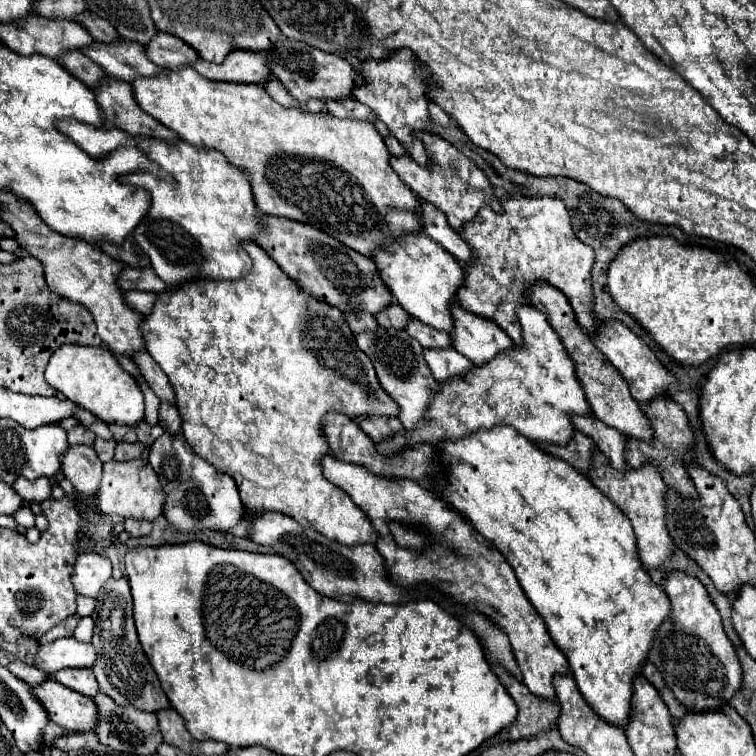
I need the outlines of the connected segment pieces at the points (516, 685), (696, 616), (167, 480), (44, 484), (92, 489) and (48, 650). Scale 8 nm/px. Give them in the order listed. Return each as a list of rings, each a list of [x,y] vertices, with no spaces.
[[[493,666],[493,670],[519,708],[517,722],[509,728],[509,740],[533,738],[539,732],[547,732],[555,728],[555,720],[559,718],[559,712],[561,712],[561,706],[557,702],[539,700],[535,694],[531,694],[525,688],[523,682],[517,682],[505,668]]]
[[[673,572],[671,576],[667,576],[663,588],[673,604],[673,610],[671,610],[671,618],[665,620],[665,624],[661,624],[661,628],[655,634],[649,660],[657,666],[663,680],[673,690],[675,698],[687,710],[691,710],[691,712],[719,710],[723,704],[727,704],[737,694],[737,688],[741,686],[741,662],[737,660],[737,652],[735,652],[731,640],[725,636],[725,630],[721,624],[721,614],[719,614],[717,606],[713,604],[713,600],[709,600],[709,592],[705,590],[705,586],[693,574]]]
[[[163,434],[151,444],[149,462],[155,474],[161,480],[161,486],[167,494],[165,518],[173,524],[175,530],[181,532],[197,532],[197,530],[229,530],[241,522],[245,516],[245,506],[239,500],[239,492],[235,480],[229,474],[217,472],[207,460],[195,456],[191,466],[183,466],[173,448],[173,436]]]
[[[17,478],[17,482],[13,484],[15,492],[27,500],[27,502],[45,502],[51,498],[51,482],[47,478],[39,478],[35,482],[31,480],[25,480],[25,478]]]
[[[71,446],[61,460],[65,478],[71,480],[75,490],[85,496],[95,496],[101,486],[103,464],[91,446]]]
[[[59,638],[51,644],[41,644],[35,654],[35,666],[53,674],[63,668],[93,668],[97,652],[93,644],[77,642],[75,638]]]

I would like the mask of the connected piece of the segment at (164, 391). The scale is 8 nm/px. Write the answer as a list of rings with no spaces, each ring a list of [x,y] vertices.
[[[137,352],[135,356],[135,362],[145,378],[145,382],[151,386],[151,390],[159,396],[161,402],[167,402],[171,406],[175,406],[175,392],[173,392],[173,386],[169,384],[169,378],[165,376],[165,372],[161,370],[161,366],[155,364],[155,360],[147,354],[147,352]]]

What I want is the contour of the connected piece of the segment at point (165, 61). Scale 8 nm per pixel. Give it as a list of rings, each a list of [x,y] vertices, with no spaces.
[[[157,32],[157,36],[145,48],[157,66],[173,72],[179,72],[183,66],[193,66],[197,60],[201,60],[197,52],[189,48],[189,44],[177,40],[177,36],[169,36],[167,32]]]

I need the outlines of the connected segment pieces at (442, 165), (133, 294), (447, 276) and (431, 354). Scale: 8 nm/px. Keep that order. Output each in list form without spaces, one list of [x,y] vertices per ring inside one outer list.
[[[417,132],[417,138],[423,140],[431,166],[419,166],[411,156],[403,156],[403,158],[391,158],[391,166],[397,172],[397,176],[425,202],[431,202],[435,208],[439,208],[441,212],[445,212],[451,228],[455,232],[461,232],[461,228],[465,226],[465,222],[469,222],[471,218],[477,216],[477,212],[489,204],[491,200],[495,200],[493,194],[493,186],[489,182],[489,178],[485,176],[485,172],[481,168],[477,168],[477,164],[473,160],[469,160],[461,150],[457,150],[451,142],[447,142],[445,138],[433,134],[433,132]]]
[[[129,290],[125,292],[125,300],[131,308],[135,308],[141,314],[149,314],[157,302],[157,296],[151,292],[137,292],[137,290]]]
[[[417,234],[405,236],[385,248],[377,248],[373,260],[381,272],[383,282],[389,286],[399,306],[403,306],[413,318],[421,320],[427,326],[437,328],[439,332],[447,334],[453,332],[451,306],[457,298],[461,284],[465,282],[465,270],[455,260],[455,256],[451,256],[429,236]]]
[[[447,348],[447,350],[425,350],[425,360],[427,360],[427,366],[431,368],[433,376],[439,382],[447,382],[451,378],[459,378],[461,374],[465,374],[465,372],[469,372],[473,368],[471,360],[461,356],[453,348]]]

